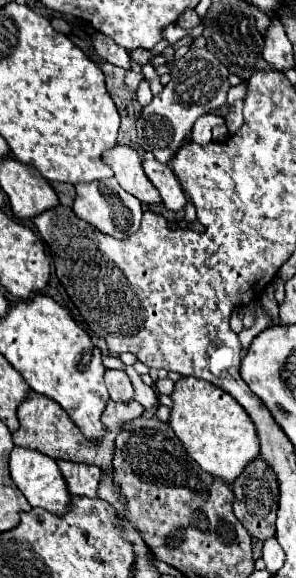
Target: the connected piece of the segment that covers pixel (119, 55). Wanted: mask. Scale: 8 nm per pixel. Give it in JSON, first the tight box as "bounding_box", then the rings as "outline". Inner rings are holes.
{"bounding_box":[93,34,131,70],"outline":[[[93,34],[93,48],[95,52],[107,60],[109,64],[115,64],[115,66],[121,66],[125,70],[131,68],[131,60],[129,60],[129,52],[125,48],[121,48],[119,44],[115,44],[109,36],[105,34]]]}

